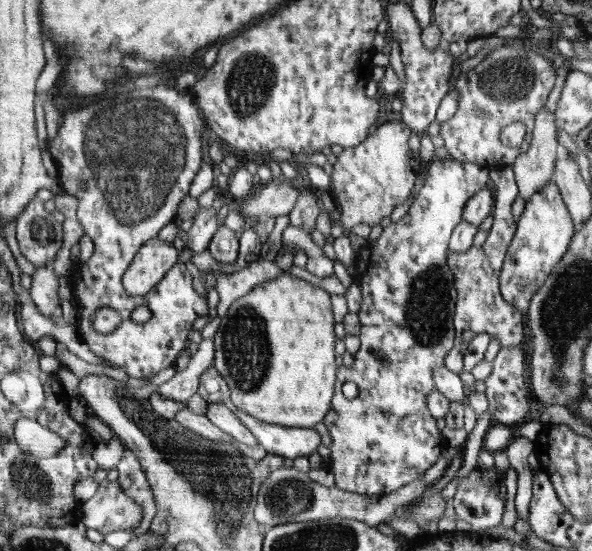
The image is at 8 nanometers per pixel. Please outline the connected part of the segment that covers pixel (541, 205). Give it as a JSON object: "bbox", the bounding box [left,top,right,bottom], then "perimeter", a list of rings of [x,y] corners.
{"bbox":[500,179,576,317],"perimeter":[[[553,179],[526,201],[516,226],[501,270],[500,292],[509,305],[527,317],[531,298],[544,285],[547,276],[556,269],[576,231],[571,214],[567,211],[567,206]]]}

